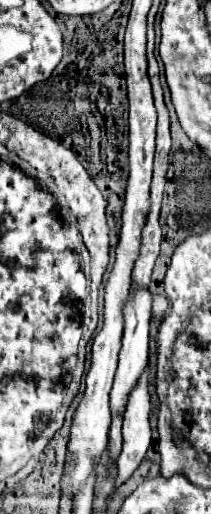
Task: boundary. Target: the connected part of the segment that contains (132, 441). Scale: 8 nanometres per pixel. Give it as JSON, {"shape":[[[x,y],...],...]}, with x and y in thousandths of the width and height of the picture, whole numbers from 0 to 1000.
{"shape":[[[697,710],[649,741],[649,753],[611,765],[611,784],[583,815],[583,877],[555,889],[555,947],[621,928],[716,866],[706,718],[716,714]]]}

